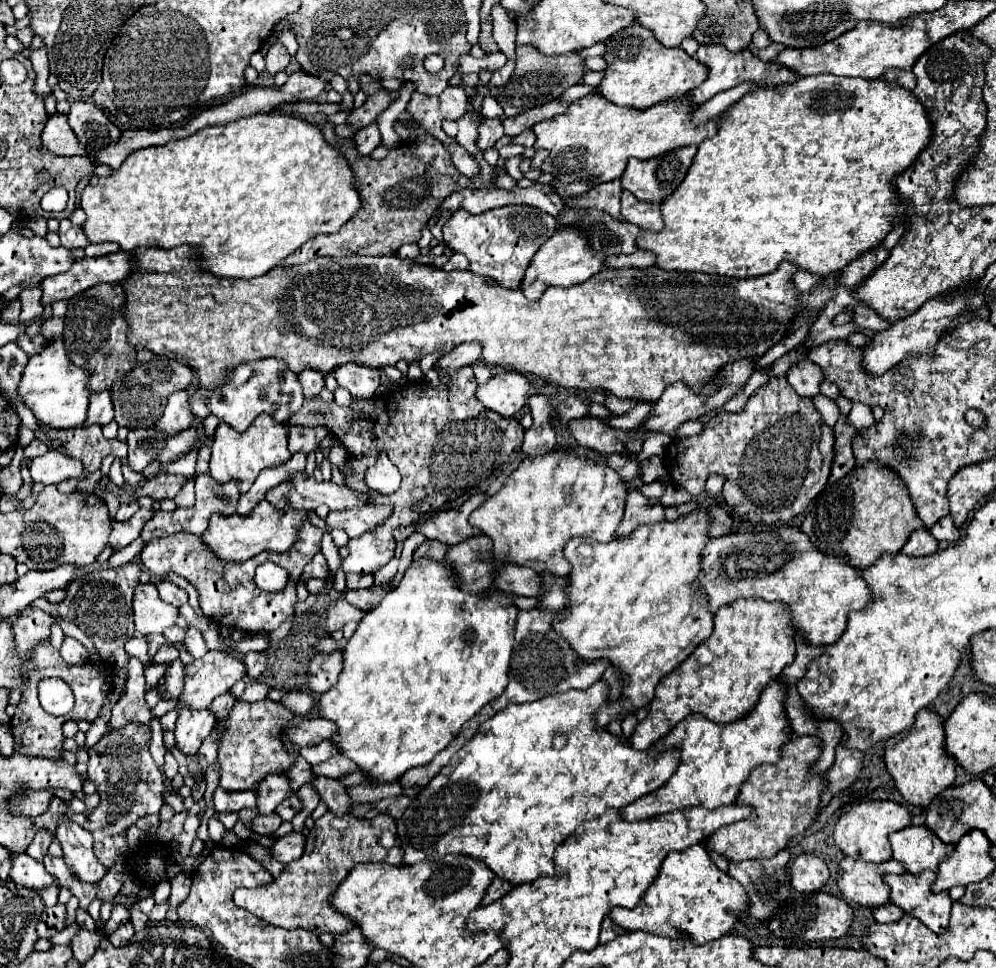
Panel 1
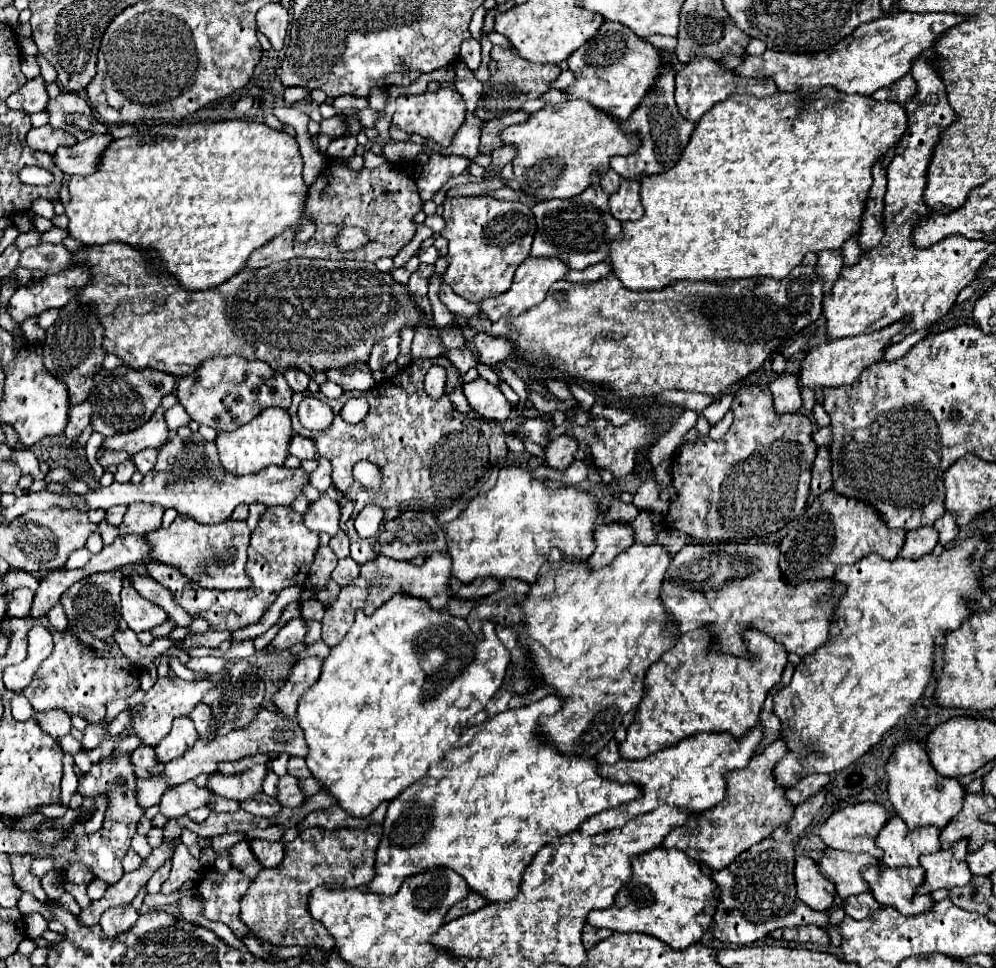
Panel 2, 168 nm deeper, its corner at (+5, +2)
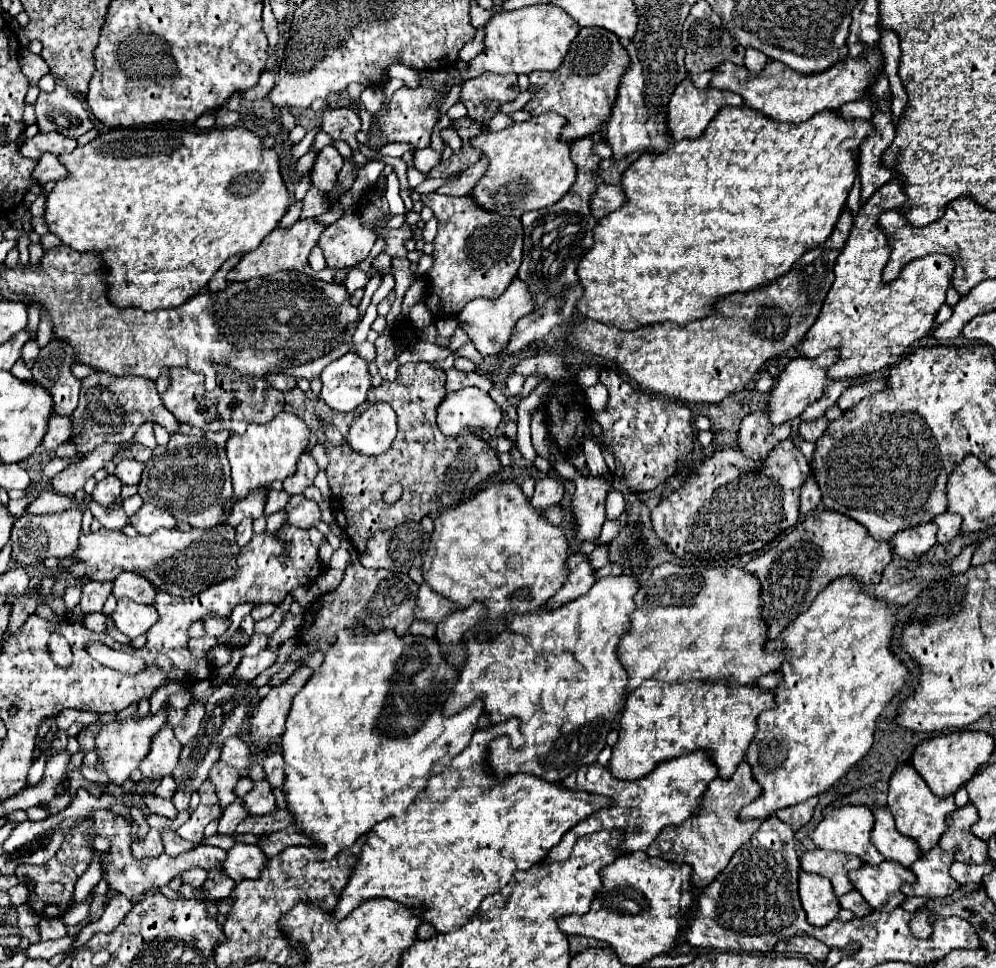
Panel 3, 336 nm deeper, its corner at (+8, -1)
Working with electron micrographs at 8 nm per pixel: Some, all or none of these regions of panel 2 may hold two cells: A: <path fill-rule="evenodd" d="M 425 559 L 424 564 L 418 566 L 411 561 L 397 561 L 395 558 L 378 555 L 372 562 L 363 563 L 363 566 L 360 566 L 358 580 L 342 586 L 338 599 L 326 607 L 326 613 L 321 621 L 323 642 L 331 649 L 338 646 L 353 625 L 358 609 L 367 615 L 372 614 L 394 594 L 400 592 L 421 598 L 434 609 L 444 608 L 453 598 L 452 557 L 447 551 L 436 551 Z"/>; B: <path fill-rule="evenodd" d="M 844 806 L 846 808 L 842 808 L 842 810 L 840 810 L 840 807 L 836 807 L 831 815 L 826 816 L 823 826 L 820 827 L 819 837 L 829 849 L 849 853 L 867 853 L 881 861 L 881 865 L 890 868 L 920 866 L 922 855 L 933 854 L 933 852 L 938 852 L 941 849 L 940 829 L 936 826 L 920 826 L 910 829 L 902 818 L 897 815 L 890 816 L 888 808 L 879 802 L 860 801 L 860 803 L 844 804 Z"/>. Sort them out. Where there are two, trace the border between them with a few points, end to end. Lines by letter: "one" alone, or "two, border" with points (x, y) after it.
A: one
B: two, border (891, 816), (875, 836), (875, 843), (883, 851), (881, 861)

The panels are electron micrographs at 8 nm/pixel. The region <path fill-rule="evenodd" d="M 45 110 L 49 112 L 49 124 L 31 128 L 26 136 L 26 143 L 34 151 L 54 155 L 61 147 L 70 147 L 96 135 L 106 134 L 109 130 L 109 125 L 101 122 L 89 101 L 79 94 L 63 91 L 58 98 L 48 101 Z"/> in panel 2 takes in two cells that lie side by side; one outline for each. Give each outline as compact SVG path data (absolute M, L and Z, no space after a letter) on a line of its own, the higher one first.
M63 91L58 98L48 101L45 110L49 112L49 125L68 132L77 142L106 134L109 130L109 125L101 122L89 101L79 94Z
M46 124L31 128L26 136L26 143L34 151L54 155L56 150L61 147L77 144L77 140L68 132L64 132L62 129L53 129L53 126Z

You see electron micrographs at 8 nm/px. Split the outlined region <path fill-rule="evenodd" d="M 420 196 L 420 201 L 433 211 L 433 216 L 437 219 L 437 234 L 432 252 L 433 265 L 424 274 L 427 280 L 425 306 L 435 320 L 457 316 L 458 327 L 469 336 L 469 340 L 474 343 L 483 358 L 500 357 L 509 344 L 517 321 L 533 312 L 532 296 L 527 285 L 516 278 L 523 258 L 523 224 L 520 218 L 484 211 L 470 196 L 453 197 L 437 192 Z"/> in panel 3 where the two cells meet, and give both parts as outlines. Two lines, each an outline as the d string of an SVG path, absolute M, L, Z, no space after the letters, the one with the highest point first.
M437 192L425 193L420 196L420 201L433 211L433 216L437 219L435 228L437 234L433 241L432 252L433 265L424 274L424 278L427 280L427 294L424 302L432 317L436 320L442 317L456 316L473 299L494 299L501 296L511 282L516 279L517 270L519 270L523 258L524 235L520 218L484 211L470 196L453 197Z
M516 278L501 296L494 299L473 299L456 316L459 323L458 327L469 336L469 340L474 343L477 351L483 355L482 357L486 358L500 357L502 351L505 351L507 344L509 344L517 321L531 312L533 312L532 296L526 283L522 283L519 278Z

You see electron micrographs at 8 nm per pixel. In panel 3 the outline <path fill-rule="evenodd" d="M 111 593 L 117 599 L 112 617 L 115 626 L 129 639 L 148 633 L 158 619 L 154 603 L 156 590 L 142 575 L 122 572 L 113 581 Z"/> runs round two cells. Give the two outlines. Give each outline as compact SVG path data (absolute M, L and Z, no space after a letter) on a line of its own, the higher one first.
M122 572L113 581L111 593L117 600L128 598L139 604L152 604L156 597L156 590L142 575L133 572Z
M120 598L116 606L112 614L115 626L129 639L148 633L158 619L157 609L153 604L139 604L128 598Z

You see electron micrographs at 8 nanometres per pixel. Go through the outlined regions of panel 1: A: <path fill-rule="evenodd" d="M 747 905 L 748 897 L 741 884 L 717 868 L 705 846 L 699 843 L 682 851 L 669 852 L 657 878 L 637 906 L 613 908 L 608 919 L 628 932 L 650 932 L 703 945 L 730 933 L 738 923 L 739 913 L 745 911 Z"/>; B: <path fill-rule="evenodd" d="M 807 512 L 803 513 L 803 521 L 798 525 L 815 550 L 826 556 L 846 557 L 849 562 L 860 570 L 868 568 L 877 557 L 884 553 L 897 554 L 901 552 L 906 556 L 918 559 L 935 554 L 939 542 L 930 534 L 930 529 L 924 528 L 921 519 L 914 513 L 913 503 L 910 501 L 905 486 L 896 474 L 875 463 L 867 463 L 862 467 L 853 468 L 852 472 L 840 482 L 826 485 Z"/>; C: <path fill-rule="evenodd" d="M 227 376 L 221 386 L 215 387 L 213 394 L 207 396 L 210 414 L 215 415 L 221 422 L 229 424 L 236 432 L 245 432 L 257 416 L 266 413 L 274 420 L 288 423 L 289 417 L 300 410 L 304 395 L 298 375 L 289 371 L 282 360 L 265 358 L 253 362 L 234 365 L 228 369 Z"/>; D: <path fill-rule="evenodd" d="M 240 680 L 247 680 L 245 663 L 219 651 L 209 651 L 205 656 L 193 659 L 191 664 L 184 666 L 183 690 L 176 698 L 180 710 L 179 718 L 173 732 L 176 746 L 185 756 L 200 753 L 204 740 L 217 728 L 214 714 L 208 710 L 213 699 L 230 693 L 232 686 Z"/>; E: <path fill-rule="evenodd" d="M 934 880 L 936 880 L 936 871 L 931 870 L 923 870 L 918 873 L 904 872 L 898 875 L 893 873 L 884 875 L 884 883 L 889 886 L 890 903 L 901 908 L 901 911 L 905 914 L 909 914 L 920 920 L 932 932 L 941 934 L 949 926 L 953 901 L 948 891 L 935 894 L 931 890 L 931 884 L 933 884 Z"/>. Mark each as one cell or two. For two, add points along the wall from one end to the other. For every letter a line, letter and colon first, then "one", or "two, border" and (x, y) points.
A: one
B: two, border (923, 527), (915, 529), (910, 534), (900, 551)
C: one
D: two, border (207, 708), (204, 707), (197, 710), (183, 707), (179, 709)
E: one

